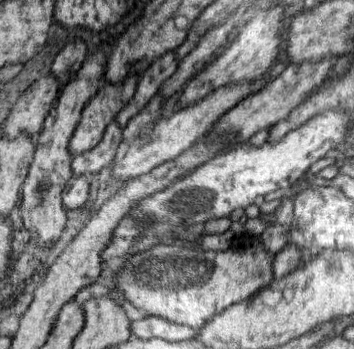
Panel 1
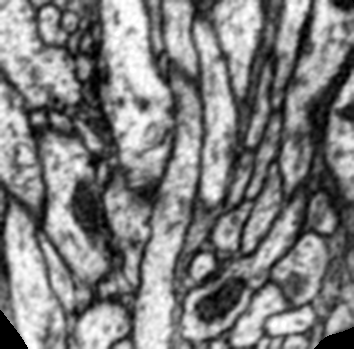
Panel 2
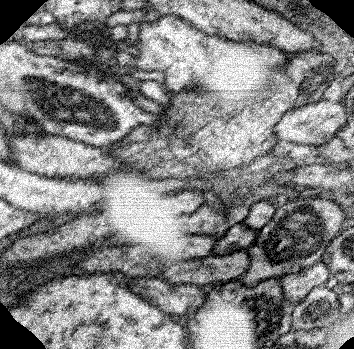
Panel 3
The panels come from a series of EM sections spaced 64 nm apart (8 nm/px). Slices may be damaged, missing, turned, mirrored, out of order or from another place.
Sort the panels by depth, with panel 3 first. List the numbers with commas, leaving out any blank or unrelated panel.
3, 2, 1

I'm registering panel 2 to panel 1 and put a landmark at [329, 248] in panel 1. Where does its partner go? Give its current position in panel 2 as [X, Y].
[21, 90]

